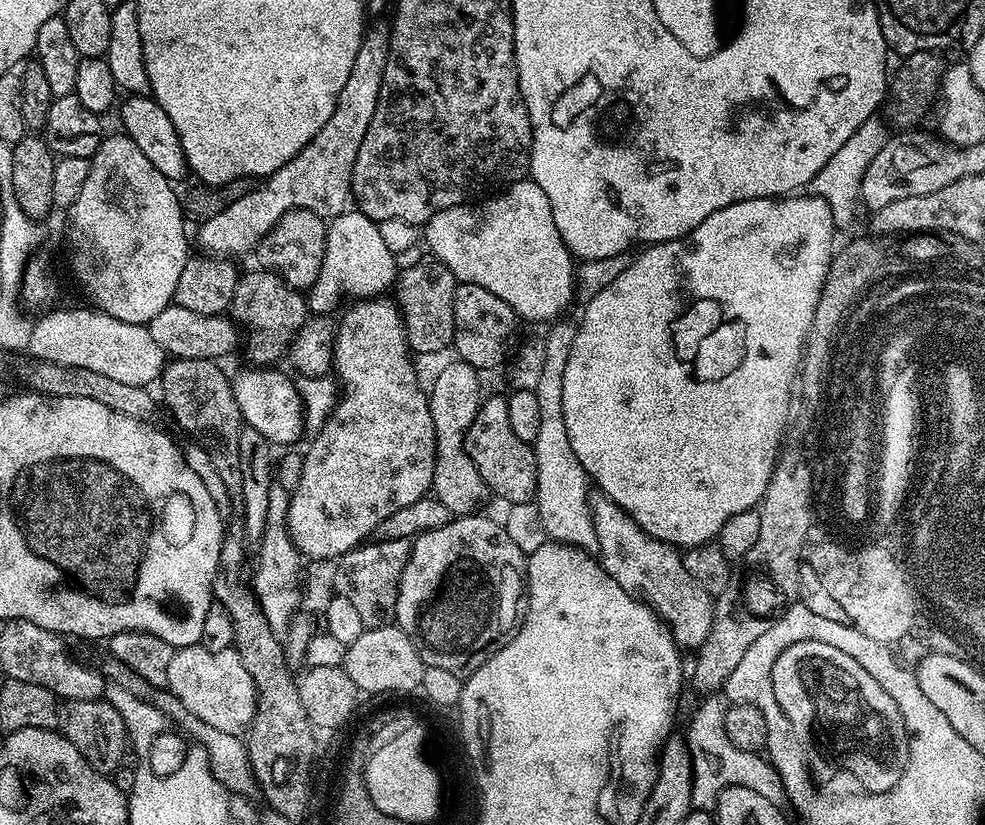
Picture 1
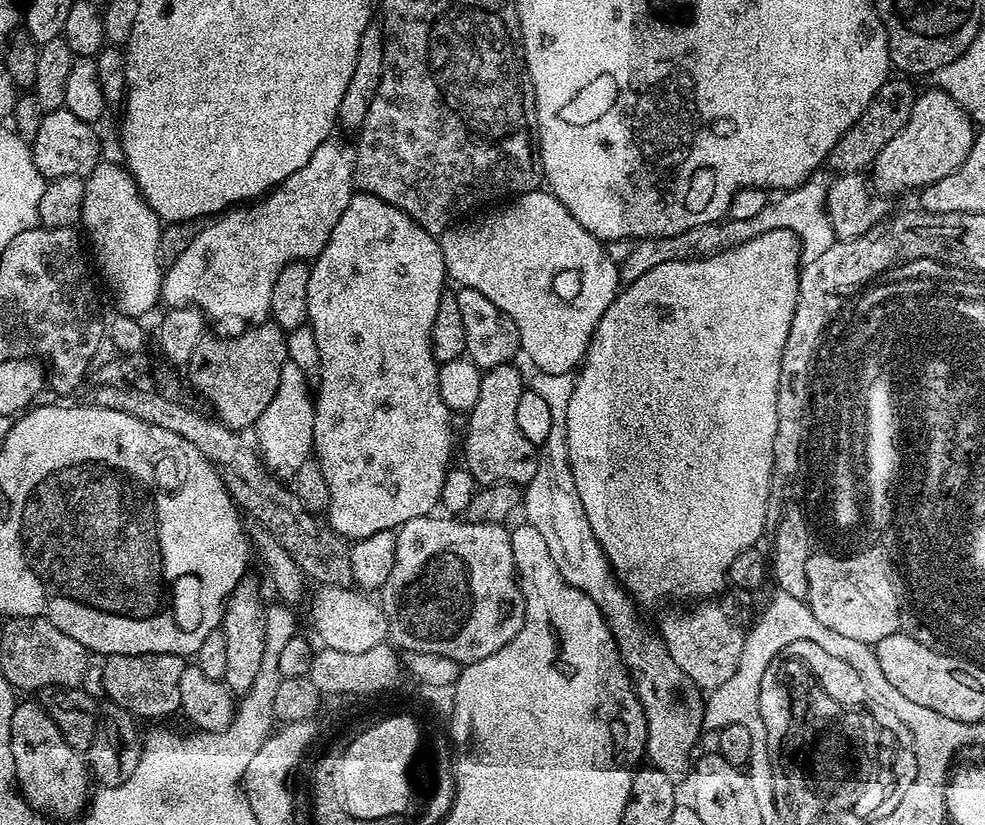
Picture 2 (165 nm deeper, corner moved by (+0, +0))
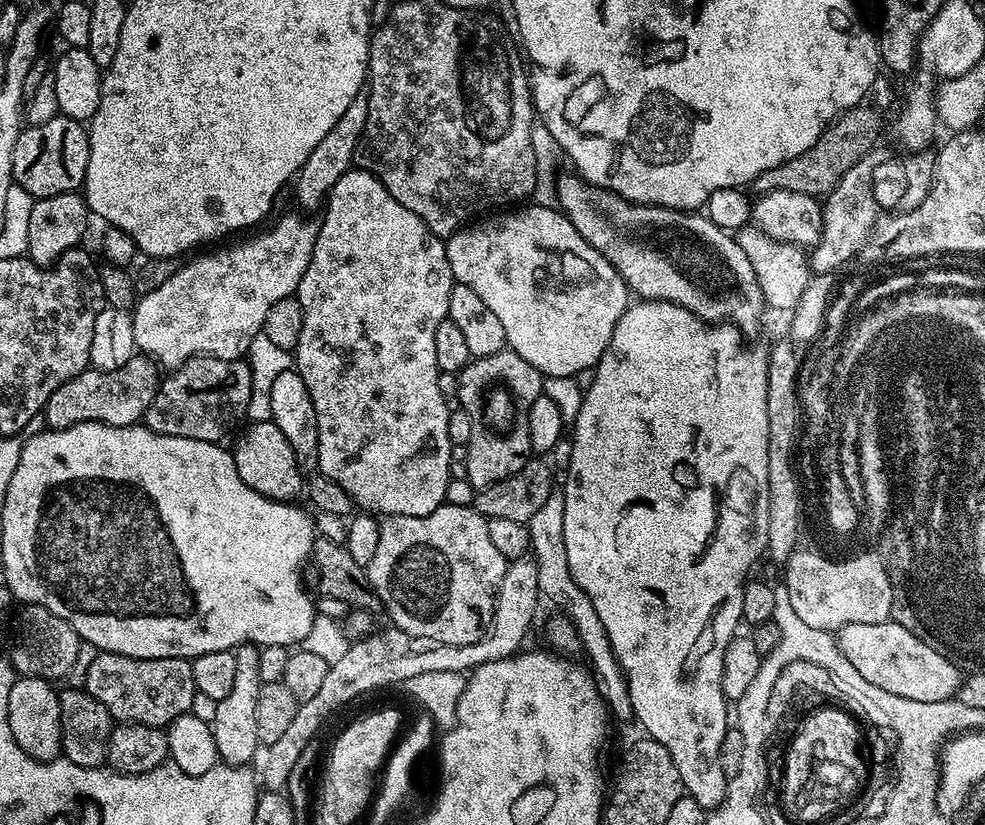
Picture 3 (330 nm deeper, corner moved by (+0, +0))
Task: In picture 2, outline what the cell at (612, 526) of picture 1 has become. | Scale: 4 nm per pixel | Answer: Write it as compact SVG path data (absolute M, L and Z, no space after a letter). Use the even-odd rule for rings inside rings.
M700 602L693 612L685 616L668 616L658 627L658 635L663 640L670 658L678 662L678 670L697 689L704 688L705 693L713 692L722 682L727 682L738 670L738 658L742 658L745 629L730 622L720 609L719 603Z

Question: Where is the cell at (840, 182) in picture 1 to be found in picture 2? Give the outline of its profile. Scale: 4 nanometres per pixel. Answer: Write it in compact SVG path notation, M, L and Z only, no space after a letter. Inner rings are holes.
M818 170L803 181L797 188L783 191L778 200L764 205L750 218L725 219L720 223L703 224L692 227L682 234L659 236L656 239L637 241L624 260L619 263L619 278L621 285L632 284L649 270L654 270L663 262L703 259L725 248L732 248L736 244L748 241L753 236L766 233L767 230L788 229L795 233L800 240L801 259L814 261L836 243L833 227L827 214L828 190L832 181L825 170Z

